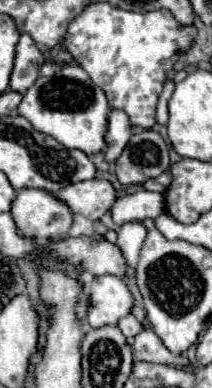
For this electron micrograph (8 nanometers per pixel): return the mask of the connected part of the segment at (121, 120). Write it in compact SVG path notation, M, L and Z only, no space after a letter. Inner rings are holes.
M112 111L108 115L108 129L106 129L106 149L104 149L104 157L108 163L114 163L122 149L126 147L128 139L132 135L132 125L128 123L128 117L122 111Z

